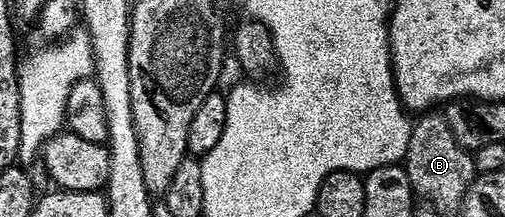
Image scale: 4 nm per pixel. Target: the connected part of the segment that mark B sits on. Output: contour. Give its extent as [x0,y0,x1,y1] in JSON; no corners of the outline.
[404,113,475,200]

